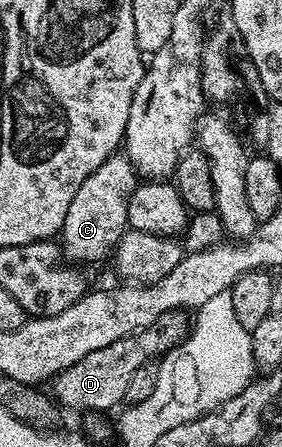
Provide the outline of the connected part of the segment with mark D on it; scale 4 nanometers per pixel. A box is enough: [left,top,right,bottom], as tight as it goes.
[50,311,190,414]

